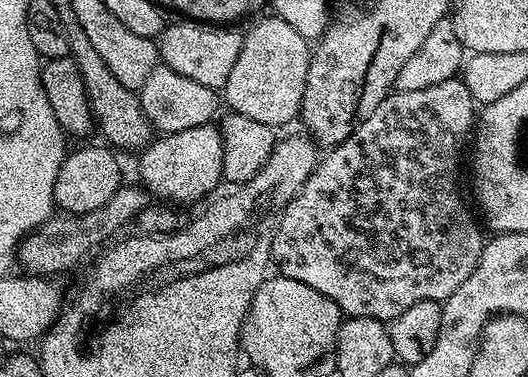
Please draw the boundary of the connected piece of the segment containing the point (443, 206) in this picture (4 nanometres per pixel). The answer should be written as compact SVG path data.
M455 78L448 82L440 82L440 86L427 86L424 90L404 90L403 92L397 90L391 91L390 95L384 98L384 102L380 102L380 106L376 106L376 110L372 110L372 114L368 119L366 119L344 143L329 149L329 151L319 159L317 166L314 168L314 172L304 182L302 189L287 202L286 207L282 210L282 217L278 219L278 228L274 231L274 241L270 247L273 267L277 269L281 275L292 278L296 282L304 282L304 286L312 286L312 290L316 290L320 294L332 298L332 302L336 302L336 306L342 312L343 317L346 318L359 316L360 318L376 318L383 322L389 322L395 320L400 314L404 314L404 310L408 310L408 306L416 306L416 302L420 302L421 300L437 300L439 302L447 300L449 296L463 284L464 278L468 278L468 274L472 274L472 270L476 270L476 262L480 262L480 254L484 247L484 235L482 236L483 229L480 227L479 221L476 219L472 208L472 213L470 213L470 208L466 205L466 200L462 197L461 190L458 189L458 171L462 168L462 151L464 151L465 148L467 151L468 141L471 139L475 127L476 101L468 94L468 86L464 86L464 82L460 78Z

